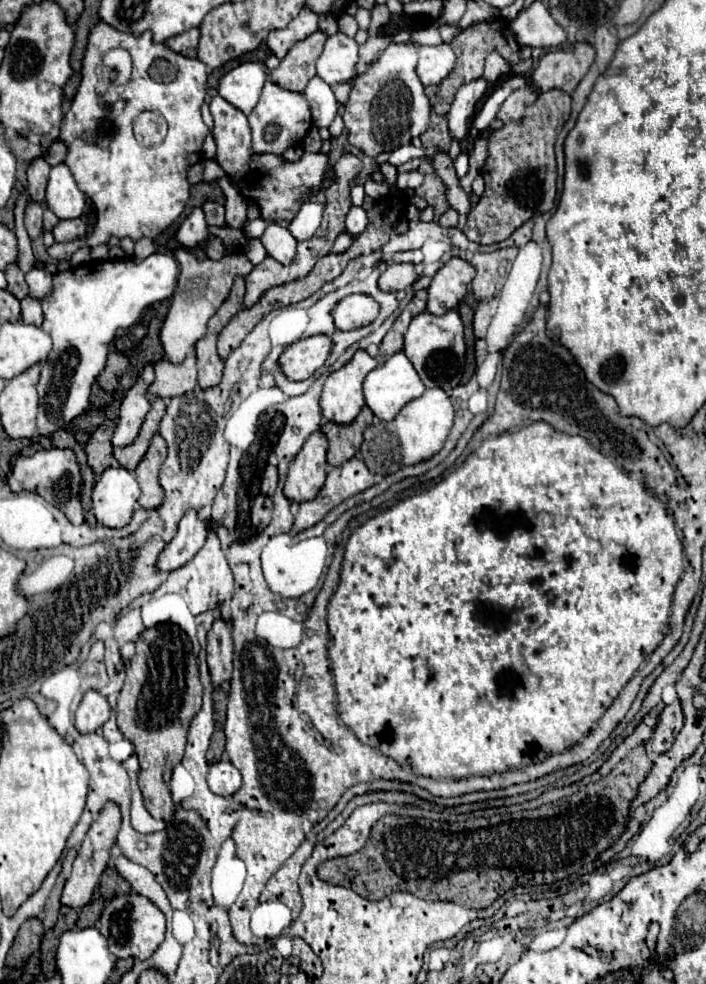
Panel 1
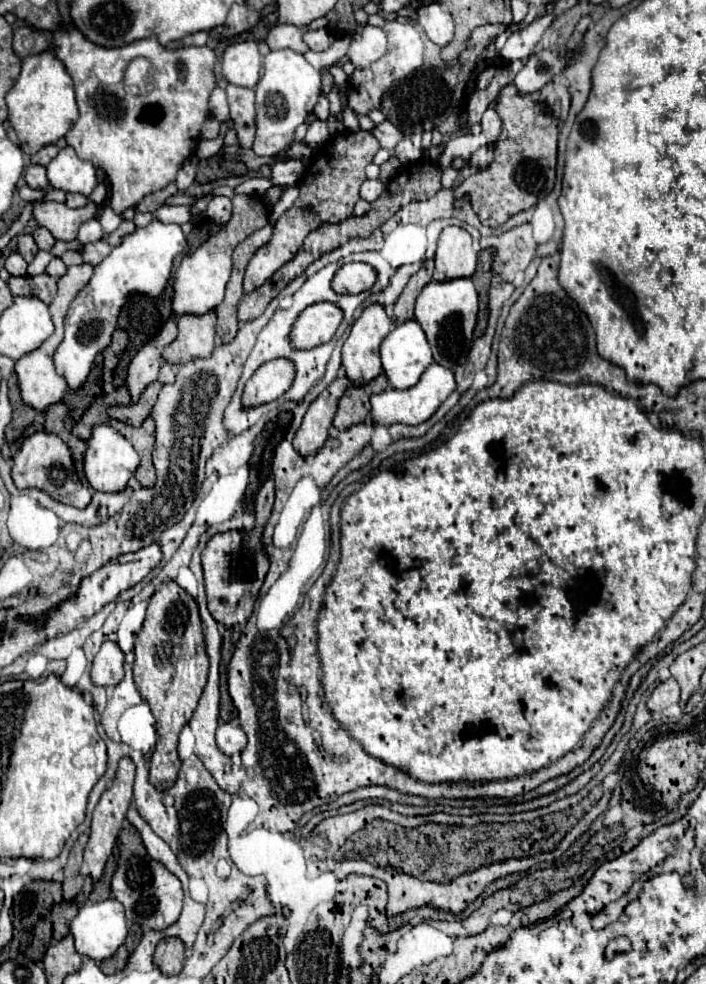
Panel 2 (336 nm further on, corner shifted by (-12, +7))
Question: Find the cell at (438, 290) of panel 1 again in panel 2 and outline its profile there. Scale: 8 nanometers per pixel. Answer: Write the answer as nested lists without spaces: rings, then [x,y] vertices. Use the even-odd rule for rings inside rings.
[[[461,227],[443,229],[437,255],[433,281],[453,281],[457,277],[471,277],[477,267],[477,253],[473,251],[471,235]]]

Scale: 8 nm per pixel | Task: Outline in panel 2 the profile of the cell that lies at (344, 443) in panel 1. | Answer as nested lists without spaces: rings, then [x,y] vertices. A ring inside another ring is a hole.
[[[381,373],[379,377],[375,377],[371,383],[363,385],[363,387],[353,387],[349,385],[349,389],[345,391],[345,395],[339,401],[339,411],[333,419],[333,425],[341,431],[341,429],[349,429],[357,423],[363,423],[369,415],[369,397],[373,393],[381,393],[389,387],[385,373]]]

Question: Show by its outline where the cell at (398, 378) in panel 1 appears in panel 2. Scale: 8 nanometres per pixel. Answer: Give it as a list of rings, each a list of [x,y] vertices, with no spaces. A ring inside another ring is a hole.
[[[411,319],[395,327],[381,343],[381,365],[393,389],[411,389],[433,363],[421,325]]]

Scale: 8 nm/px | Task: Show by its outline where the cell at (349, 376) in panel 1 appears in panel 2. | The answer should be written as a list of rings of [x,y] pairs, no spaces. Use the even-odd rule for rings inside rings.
[[[371,305],[351,327],[343,343],[343,367],[351,385],[367,385],[381,373],[379,347],[393,329],[391,319],[381,305]]]

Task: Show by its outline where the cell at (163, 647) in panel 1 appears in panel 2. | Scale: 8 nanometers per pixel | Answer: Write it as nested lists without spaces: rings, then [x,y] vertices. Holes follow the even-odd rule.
[[[163,583],[159,591],[151,597],[143,629],[135,639],[133,653],[135,685],[141,697],[149,703],[157,727],[157,747],[151,757],[149,781],[155,789],[167,791],[175,785],[177,773],[181,769],[181,761],[177,755],[179,733],[197,709],[209,671],[197,603],[177,583]]]

